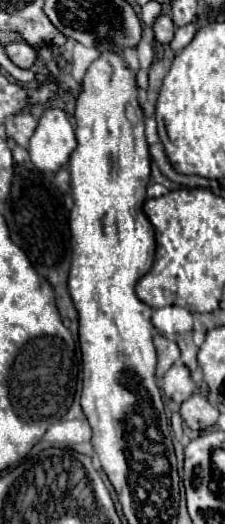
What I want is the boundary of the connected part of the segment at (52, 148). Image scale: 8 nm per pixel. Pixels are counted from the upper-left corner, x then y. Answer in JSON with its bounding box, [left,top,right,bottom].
[29,108,75,172]

